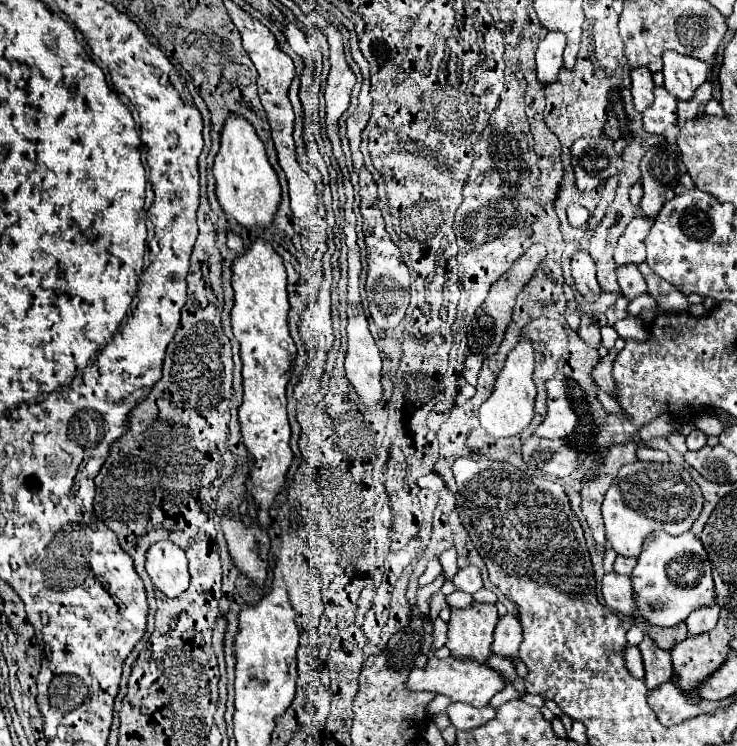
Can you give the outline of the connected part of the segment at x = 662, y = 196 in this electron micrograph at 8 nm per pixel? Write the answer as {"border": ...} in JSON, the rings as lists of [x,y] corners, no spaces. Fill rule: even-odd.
{"border":[[[662,142],[644,154],[640,170],[644,188],[640,210],[642,216],[654,218],[660,212],[660,206],[668,202],[668,198],[674,198],[674,188],[680,176],[686,174],[686,166],[682,164],[678,146]]]}

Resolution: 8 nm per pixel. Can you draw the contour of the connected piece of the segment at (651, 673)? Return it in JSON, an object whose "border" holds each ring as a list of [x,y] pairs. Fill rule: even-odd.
{"border":[[[646,636],[638,648],[640,648],[642,658],[644,658],[644,670],[646,670],[644,682],[646,682],[648,690],[654,690],[654,688],[658,688],[660,684],[670,682],[672,676],[674,676],[670,652],[660,650],[660,648],[650,640],[650,636]]]}

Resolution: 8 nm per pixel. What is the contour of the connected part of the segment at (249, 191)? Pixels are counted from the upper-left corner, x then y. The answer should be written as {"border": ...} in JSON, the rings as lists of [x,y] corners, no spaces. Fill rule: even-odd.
{"border":[[[230,112],[224,122],[212,174],[216,178],[216,198],[228,216],[236,218],[236,222],[248,230],[272,224],[280,204],[280,182],[268,162],[264,142],[258,138],[256,128],[236,112]]]}

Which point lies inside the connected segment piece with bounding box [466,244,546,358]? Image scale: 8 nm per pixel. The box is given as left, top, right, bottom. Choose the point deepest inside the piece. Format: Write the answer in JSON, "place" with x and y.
{"place":[485,333]}

